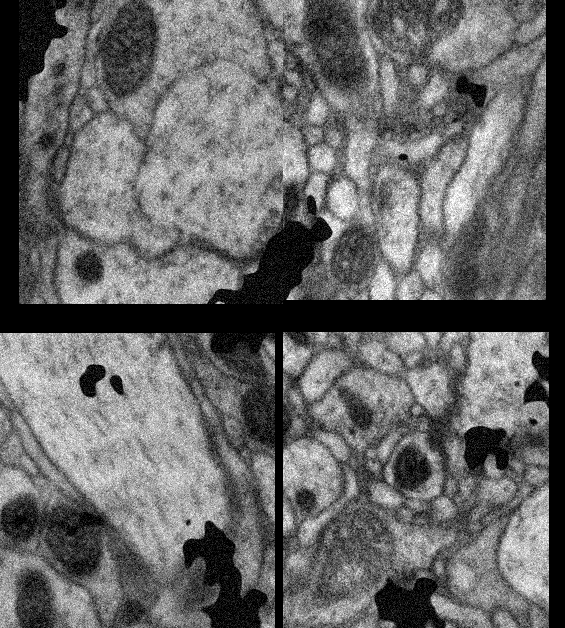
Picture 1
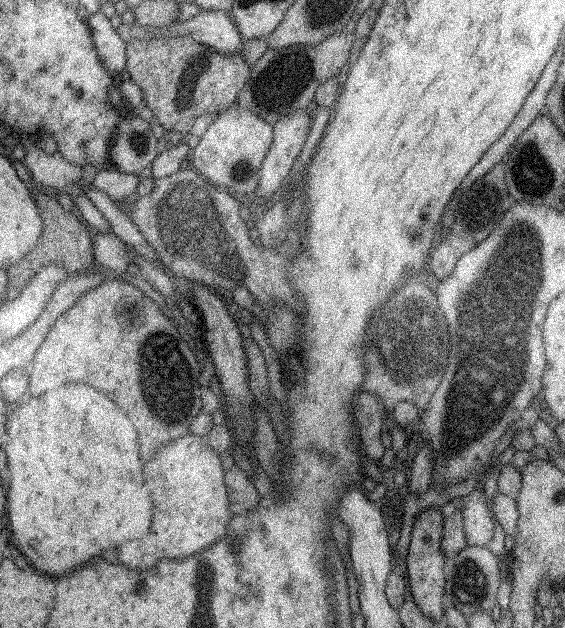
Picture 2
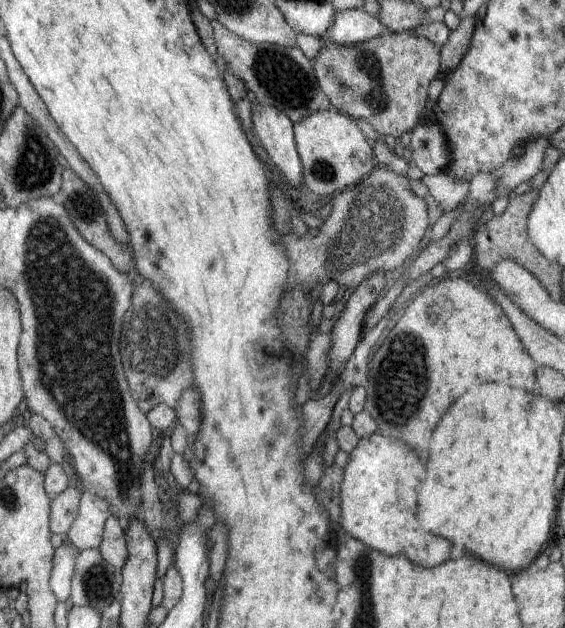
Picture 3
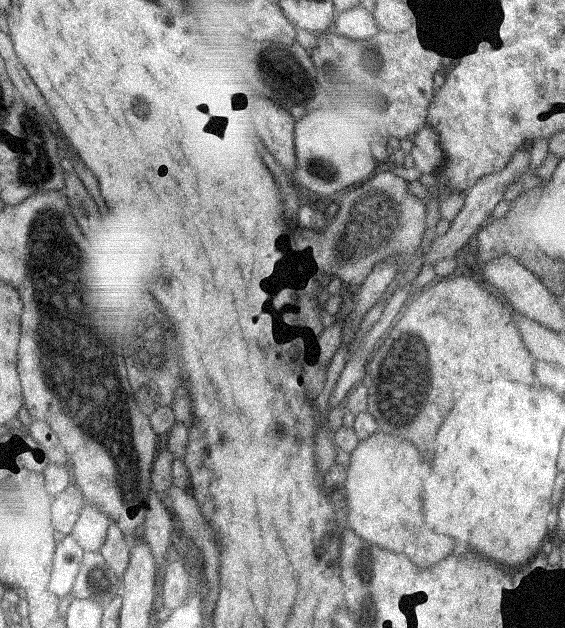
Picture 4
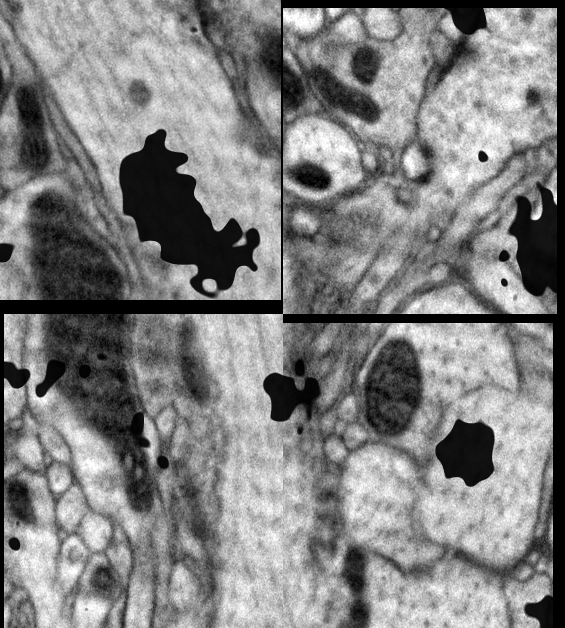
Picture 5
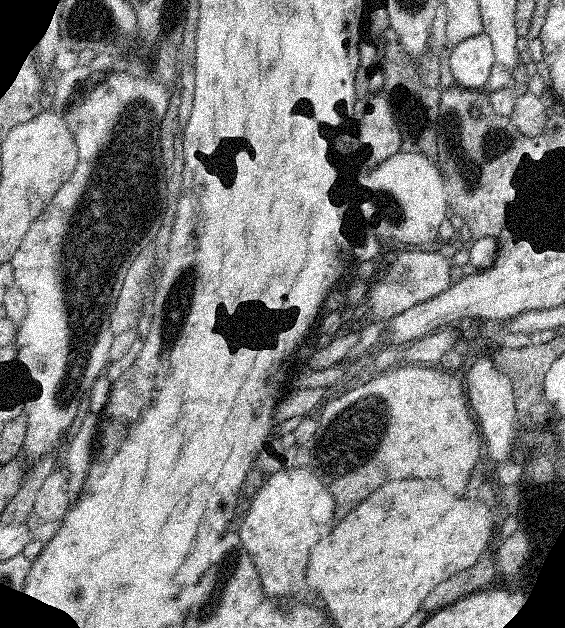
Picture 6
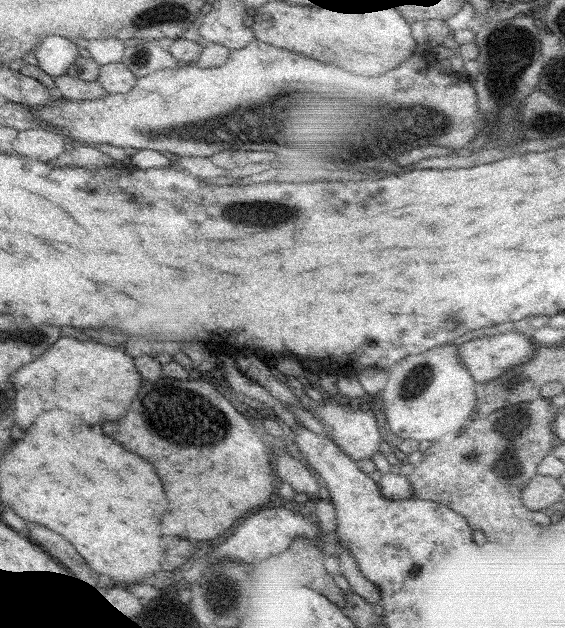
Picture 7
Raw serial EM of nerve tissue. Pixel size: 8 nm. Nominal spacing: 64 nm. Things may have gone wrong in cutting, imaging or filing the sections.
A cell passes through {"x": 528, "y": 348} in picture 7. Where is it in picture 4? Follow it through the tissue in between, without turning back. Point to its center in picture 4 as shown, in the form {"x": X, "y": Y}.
{"x": 275, "y": 127}

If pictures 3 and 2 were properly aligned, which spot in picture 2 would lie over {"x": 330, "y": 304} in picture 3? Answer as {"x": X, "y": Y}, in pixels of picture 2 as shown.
{"x": 234, "y": 304}

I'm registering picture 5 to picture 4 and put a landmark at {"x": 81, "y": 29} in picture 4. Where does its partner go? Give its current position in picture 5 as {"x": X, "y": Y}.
{"x": 79, "y": 14}

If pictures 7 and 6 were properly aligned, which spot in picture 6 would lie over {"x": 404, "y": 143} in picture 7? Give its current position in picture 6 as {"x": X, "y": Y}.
{"x": 154, "y": 149}

